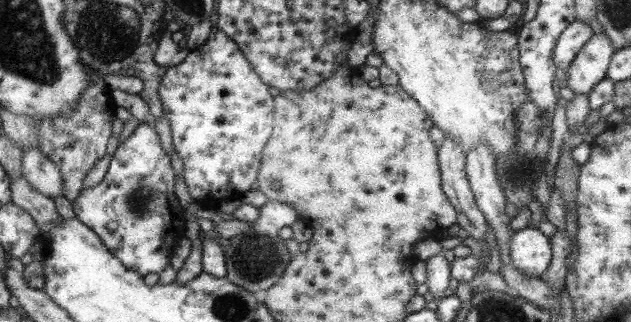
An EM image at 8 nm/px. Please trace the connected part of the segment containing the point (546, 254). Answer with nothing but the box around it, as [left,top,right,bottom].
[509,227,553,278]

